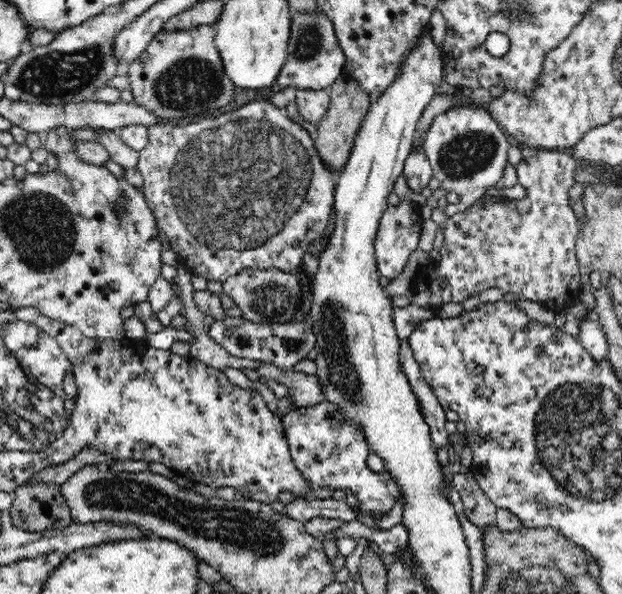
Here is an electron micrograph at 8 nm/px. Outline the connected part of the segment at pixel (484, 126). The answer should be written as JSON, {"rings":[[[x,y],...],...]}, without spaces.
{"rings":[[[451,107],[436,115],[427,131],[423,145],[432,175],[441,181],[441,187],[459,195],[458,207],[462,211],[485,197],[490,186],[500,184],[508,163],[508,149],[513,142],[500,128],[484,108]]]}

